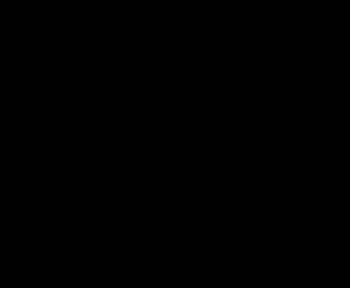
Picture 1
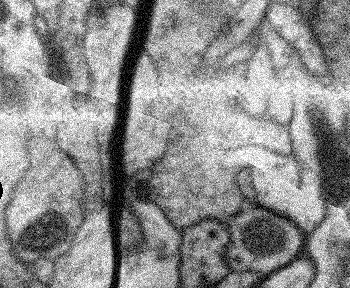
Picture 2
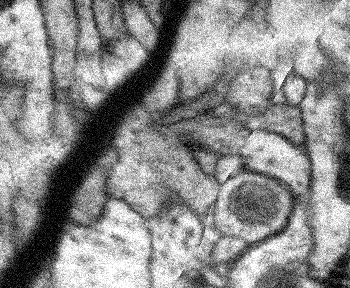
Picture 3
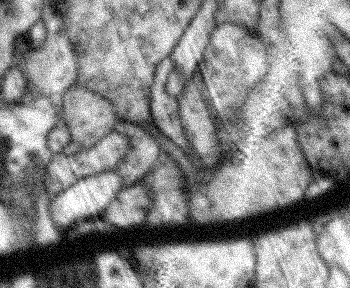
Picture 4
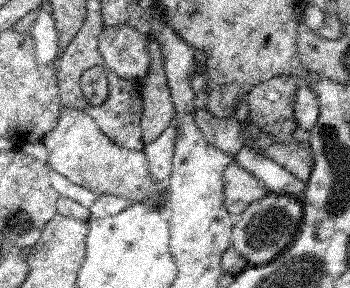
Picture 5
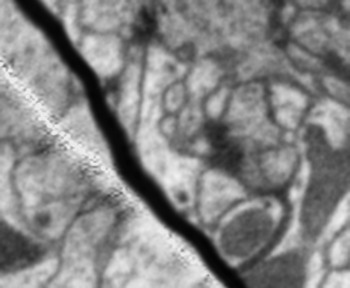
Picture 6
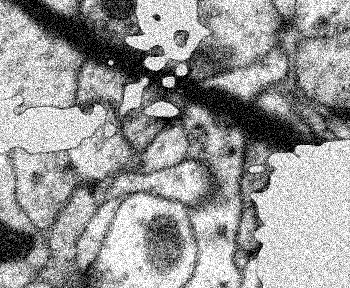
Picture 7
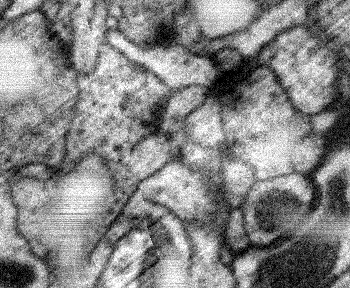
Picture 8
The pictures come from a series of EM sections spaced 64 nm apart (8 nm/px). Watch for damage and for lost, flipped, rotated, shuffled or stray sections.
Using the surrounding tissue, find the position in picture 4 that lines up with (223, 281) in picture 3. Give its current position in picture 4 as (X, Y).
(125, 266)

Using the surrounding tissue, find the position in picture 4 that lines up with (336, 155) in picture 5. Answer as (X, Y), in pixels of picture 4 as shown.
(23, 171)

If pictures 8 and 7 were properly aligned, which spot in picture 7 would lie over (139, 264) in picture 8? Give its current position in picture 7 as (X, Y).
(144, 231)

